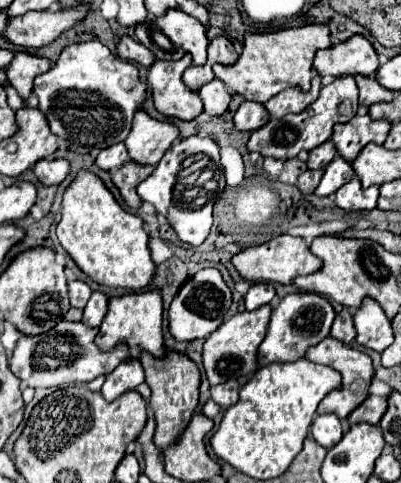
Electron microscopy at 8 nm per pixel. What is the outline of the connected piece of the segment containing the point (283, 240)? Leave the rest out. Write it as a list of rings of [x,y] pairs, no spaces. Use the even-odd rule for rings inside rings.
[[[281,234],[281,236],[275,236],[261,246],[253,246],[253,248],[247,248],[247,250],[235,254],[233,266],[237,268],[237,272],[245,280],[251,280],[251,282],[291,284],[297,276],[317,272],[321,268],[321,260],[317,256],[313,256],[313,252],[309,252],[309,246],[301,238]]]

